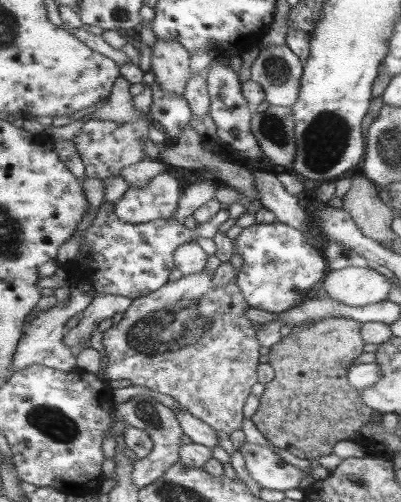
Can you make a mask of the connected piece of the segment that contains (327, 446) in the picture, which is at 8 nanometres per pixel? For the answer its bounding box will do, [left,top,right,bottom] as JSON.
[252,318,383,460]

